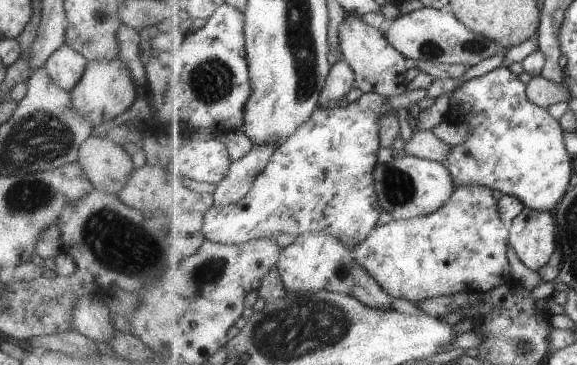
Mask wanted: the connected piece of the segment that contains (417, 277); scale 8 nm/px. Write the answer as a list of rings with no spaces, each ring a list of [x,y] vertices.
[[[469,184],[456,187],[451,199],[449,199],[442,208],[439,208],[432,214],[427,214],[426,216],[415,216],[409,219],[395,219],[383,226],[377,226],[376,229],[372,231],[372,234],[353,250],[355,251],[356,262],[361,264],[361,267],[366,268],[381,284],[381,287],[389,295],[392,295],[393,299],[403,298],[418,304],[426,299],[452,296],[461,292],[488,292],[494,287],[514,282],[511,277],[511,265],[509,265],[509,259],[507,259],[507,251],[509,251],[509,245],[507,244],[509,244],[510,226],[511,224],[505,223],[500,216],[499,200],[493,197],[493,190],[490,187],[481,184]]]

